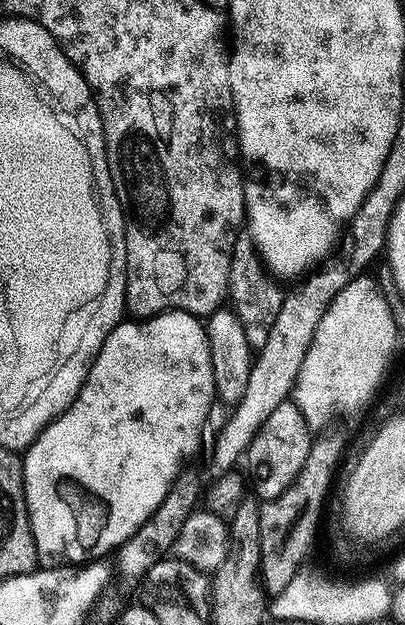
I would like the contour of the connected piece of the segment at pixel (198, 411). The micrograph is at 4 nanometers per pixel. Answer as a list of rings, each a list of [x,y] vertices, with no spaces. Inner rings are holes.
[[[173,310],[170,312],[160,312],[157,316],[150,316],[143,320],[140,318],[128,318],[119,324],[114,330],[110,330],[110,334],[106,338],[106,342],[102,342],[102,350],[98,350],[98,354],[92,359],[90,370],[86,374],[86,382],[80,387],[80,392],[74,398],[74,402],[66,409],[62,415],[54,422],[50,422],[42,430],[42,434],[38,434],[36,441],[30,445],[23,453],[24,462],[24,497],[26,498],[26,506],[28,507],[28,521],[30,522],[30,530],[32,531],[32,546],[36,550],[36,559],[41,565],[48,566],[56,562],[63,562],[68,566],[83,566],[93,560],[107,557],[107,552],[115,553],[121,544],[125,544],[135,532],[142,527],[147,520],[154,514],[154,510],[158,510],[158,506],[162,502],[162,498],[166,498],[166,490],[170,490],[170,486],[174,482],[174,478],[185,467],[184,459],[192,456],[200,448],[200,435],[204,432],[204,423],[208,420],[208,415],[212,412],[212,403],[217,403],[218,397],[216,387],[214,386],[214,366],[210,362],[210,346],[208,345],[208,333],[205,325],[202,323],[201,317],[191,316],[188,312]]]

